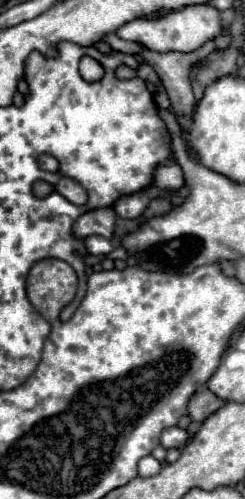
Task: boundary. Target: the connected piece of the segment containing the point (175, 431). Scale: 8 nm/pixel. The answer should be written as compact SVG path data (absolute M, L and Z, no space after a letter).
M170 427L170 429L164 429L162 431L162 439L160 439L160 443L162 443L162 447L166 447L166 449L170 449L170 447L184 447L186 443L188 443L188 439L190 439L190 435L188 435L188 431L186 429L180 429L180 427Z

